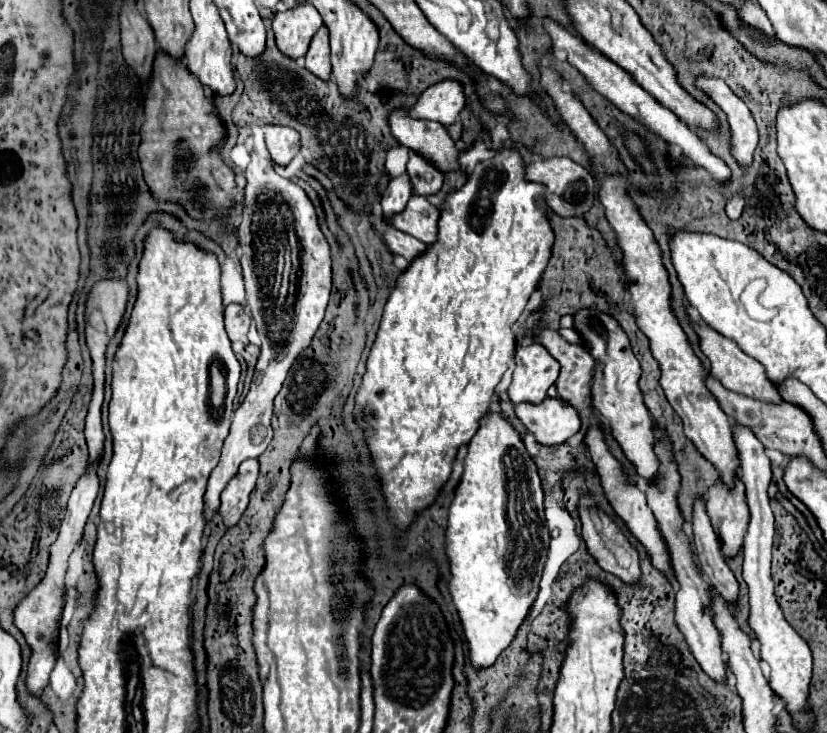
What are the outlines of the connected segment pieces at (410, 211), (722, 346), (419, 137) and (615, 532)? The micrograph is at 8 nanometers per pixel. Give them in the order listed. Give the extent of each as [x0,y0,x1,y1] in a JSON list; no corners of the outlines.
[[392,196,440,244],[694,322,782,404],[388,108,458,172],[580,494,640,584]]

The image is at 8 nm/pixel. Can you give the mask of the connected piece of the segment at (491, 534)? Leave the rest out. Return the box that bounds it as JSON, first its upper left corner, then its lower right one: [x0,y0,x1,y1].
[446,398,548,668]

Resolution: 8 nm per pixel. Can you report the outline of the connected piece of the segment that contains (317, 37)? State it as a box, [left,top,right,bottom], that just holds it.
[306,26,332,80]

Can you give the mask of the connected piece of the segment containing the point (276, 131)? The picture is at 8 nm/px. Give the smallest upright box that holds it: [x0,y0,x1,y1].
[262,124,300,166]

